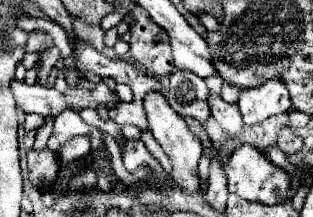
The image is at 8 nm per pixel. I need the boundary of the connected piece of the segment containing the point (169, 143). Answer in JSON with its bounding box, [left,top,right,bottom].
[144,93,202,195]

